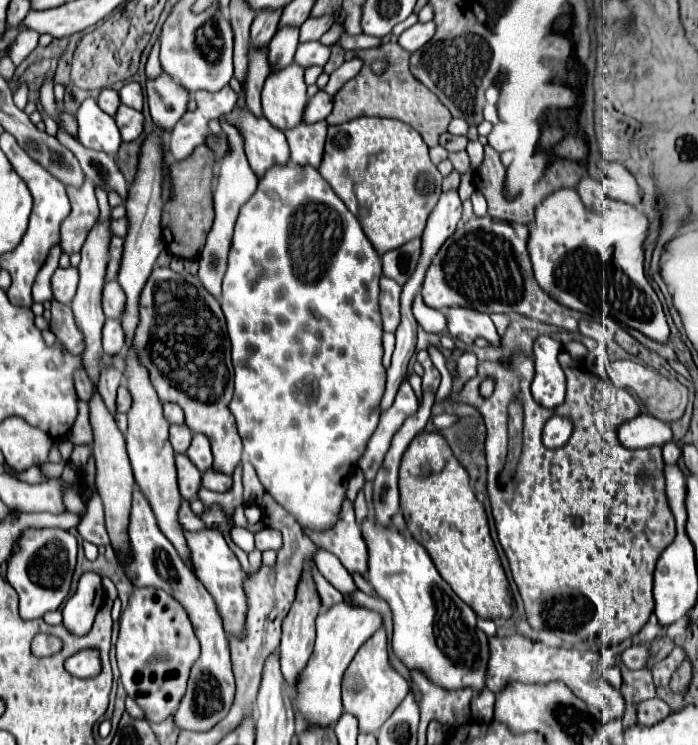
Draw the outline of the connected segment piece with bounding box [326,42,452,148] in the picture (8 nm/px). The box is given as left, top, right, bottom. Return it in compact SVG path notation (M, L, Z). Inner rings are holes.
M390 42L382 48L358 50L356 54L364 60L364 66L362 66L362 70L356 78L346 82L342 86L342 90L336 92L334 110L326 120L330 124L344 124L344 122L360 118L360 116L388 116L388 118L402 120L402 122L410 124L414 130L418 130L420 136L426 140L426 144L430 148L438 146L440 136L444 132L448 132L448 124L452 120L452 114L436 98L436 94L432 94L422 82L418 82L412 76L410 66L408 66L410 54L394 42ZM376 60L386 60L388 62L386 70L382 74L374 74L372 68L370 68L370 62L376 62Z

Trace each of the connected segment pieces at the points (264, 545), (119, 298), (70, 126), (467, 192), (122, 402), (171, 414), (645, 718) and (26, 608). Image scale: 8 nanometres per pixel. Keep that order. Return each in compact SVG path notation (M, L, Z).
M264 528L256 534L256 548L260 552L264 550L280 550L282 546L282 538L280 538L280 532L278 530L272 530L272 528Z
M112 280L104 286L104 294L102 294L102 308L106 318L120 318L120 314L126 308L126 294L122 290L122 286Z
M60 112L60 116L58 116L58 120L60 120L60 126L70 134L70 136L74 136L74 138L78 138L78 132L76 132L76 118L74 118L74 114L68 114L68 112Z
M466 172L461 175L460 186L458 189L459 197L462 202L466 201L471 197L475 191L475 186L473 183L473 172Z
M122 384L120 390L118 390L118 400L116 400L116 406L118 406L118 412L128 412L132 408L132 394L130 390Z
M172 402L164 404L164 416L170 424L184 424L184 412L178 404L172 404Z
M652 698L652 700L644 700L644 702L638 704L638 708L636 708L636 718L638 718L640 724L650 726L650 724L656 724L656 722L660 722L662 718L666 718L670 712L672 712L672 710L670 710L670 706L668 706L664 700Z
M28 528L22 532L20 552L8 560L6 578L20 596L20 618L34 620L46 612L58 610L70 592L70 580L76 566L76 538L60 528Z

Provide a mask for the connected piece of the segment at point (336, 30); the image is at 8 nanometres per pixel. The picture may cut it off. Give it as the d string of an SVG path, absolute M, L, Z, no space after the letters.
M334 24L320 39L320 42L326 46L330 46L332 44L336 44L339 39L341 32L345 31L344 26L338 26L338 24Z

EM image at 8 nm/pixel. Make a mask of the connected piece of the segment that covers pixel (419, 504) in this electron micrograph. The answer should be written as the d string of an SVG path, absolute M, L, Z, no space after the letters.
M420 432L400 466L400 508L410 534L428 550L440 576L480 618L510 618L512 592L490 536L488 516L476 500L468 472L438 432Z

